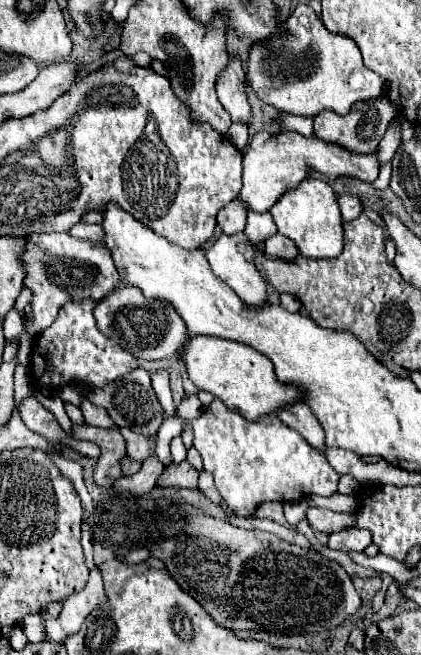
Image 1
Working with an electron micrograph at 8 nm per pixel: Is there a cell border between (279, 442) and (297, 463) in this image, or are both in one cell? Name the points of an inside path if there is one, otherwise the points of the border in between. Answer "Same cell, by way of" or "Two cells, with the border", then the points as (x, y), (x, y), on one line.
Same cell, by way of (284, 466)

